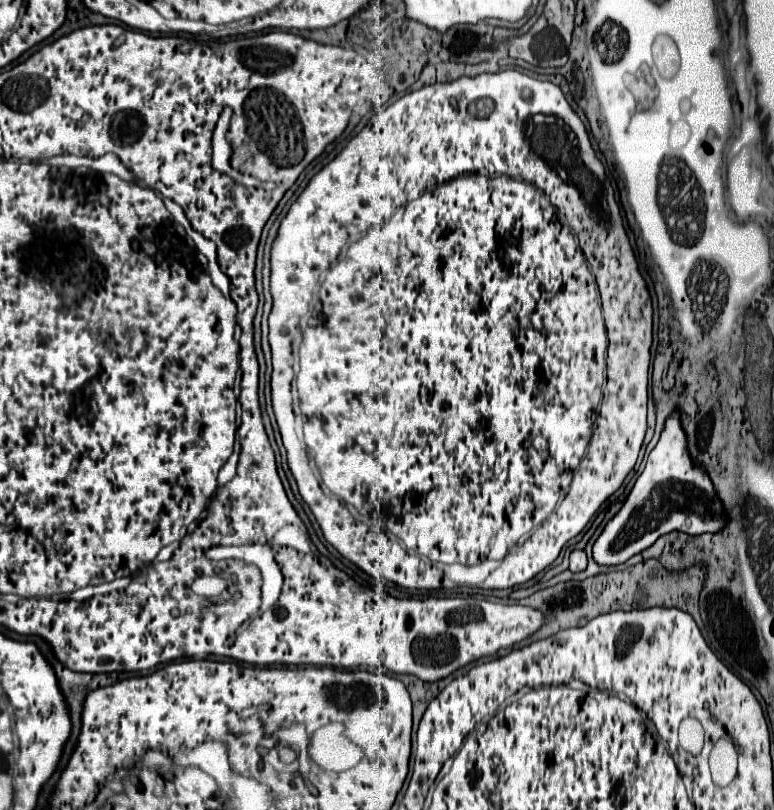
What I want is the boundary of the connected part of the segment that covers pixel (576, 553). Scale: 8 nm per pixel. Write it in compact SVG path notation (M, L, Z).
M573 550L571 556L569 556L569 562L571 562L569 564L569 570L571 572L581 572L587 566L587 556L585 556L583 550Z

